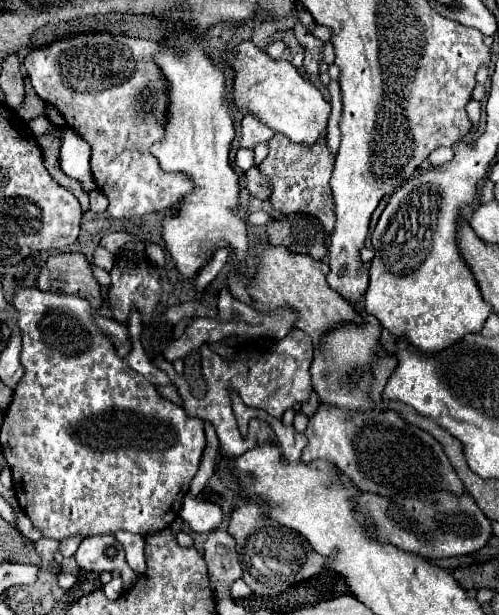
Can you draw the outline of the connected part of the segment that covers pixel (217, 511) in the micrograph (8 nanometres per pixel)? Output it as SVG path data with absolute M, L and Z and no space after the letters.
M189 494L183 498L183 506L181 506L181 512L179 514L199 534L215 530L221 524L221 520L223 520L221 506L211 504L211 502L197 500L197 498L189 496Z

